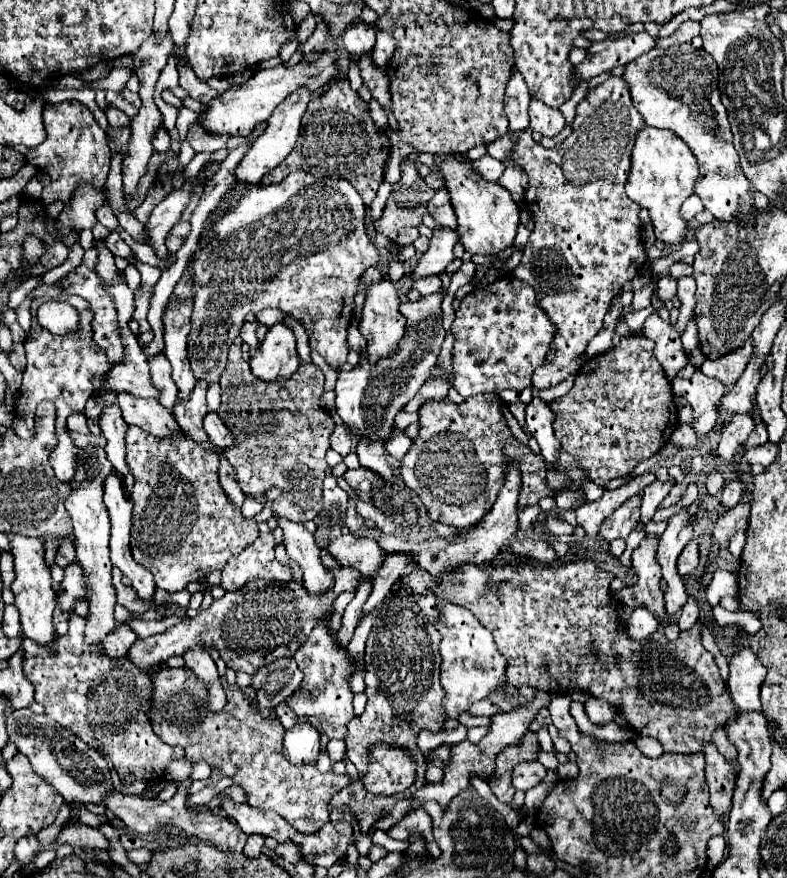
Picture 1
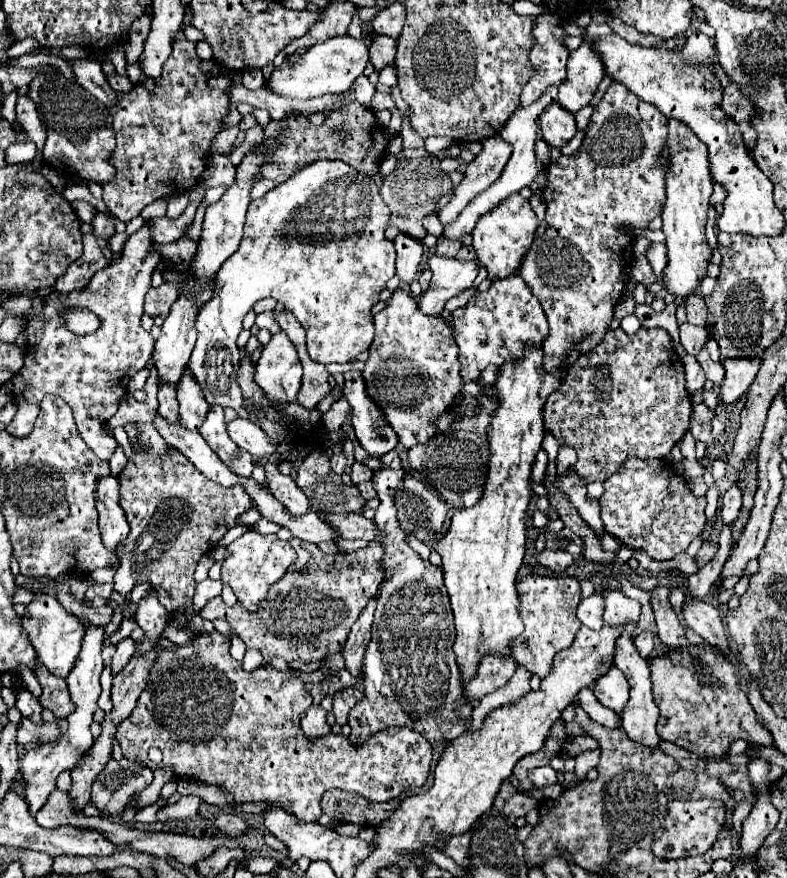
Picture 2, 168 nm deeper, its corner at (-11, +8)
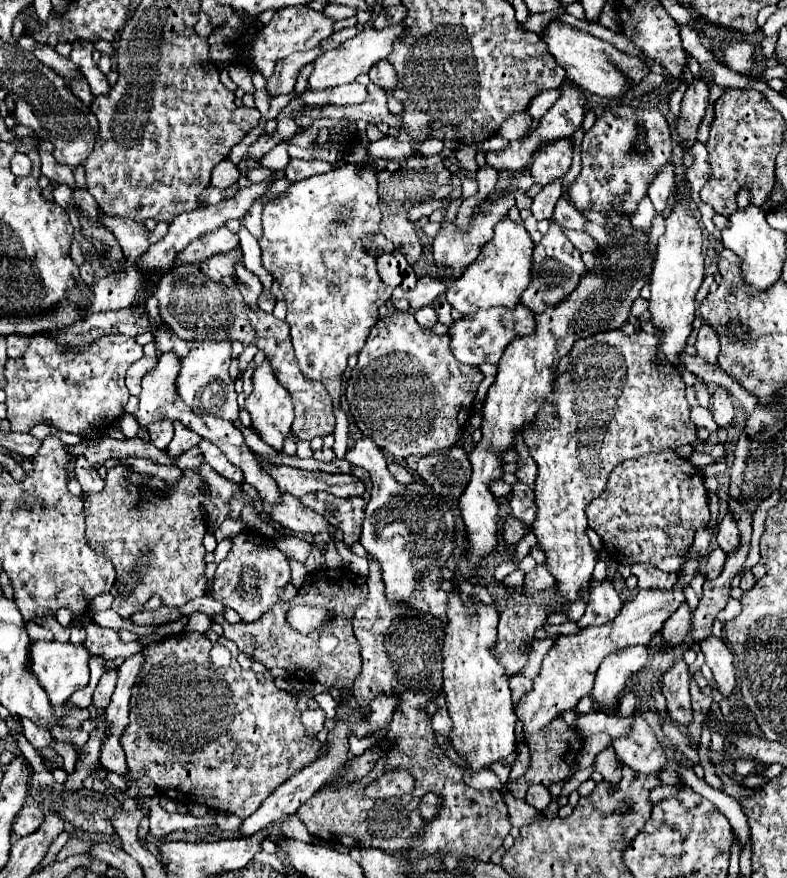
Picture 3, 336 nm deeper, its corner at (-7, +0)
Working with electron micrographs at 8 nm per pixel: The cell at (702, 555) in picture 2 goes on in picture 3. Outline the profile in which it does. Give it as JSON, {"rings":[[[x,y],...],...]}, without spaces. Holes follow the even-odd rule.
{"rings":[[[721,548],[713,550],[709,556],[707,556],[707,562],[705,562],[705,578],[707,580],[713,580],[721,574],[723,566],[725,566],[725,560],[727,560],[727,552],[723,552]]]}

